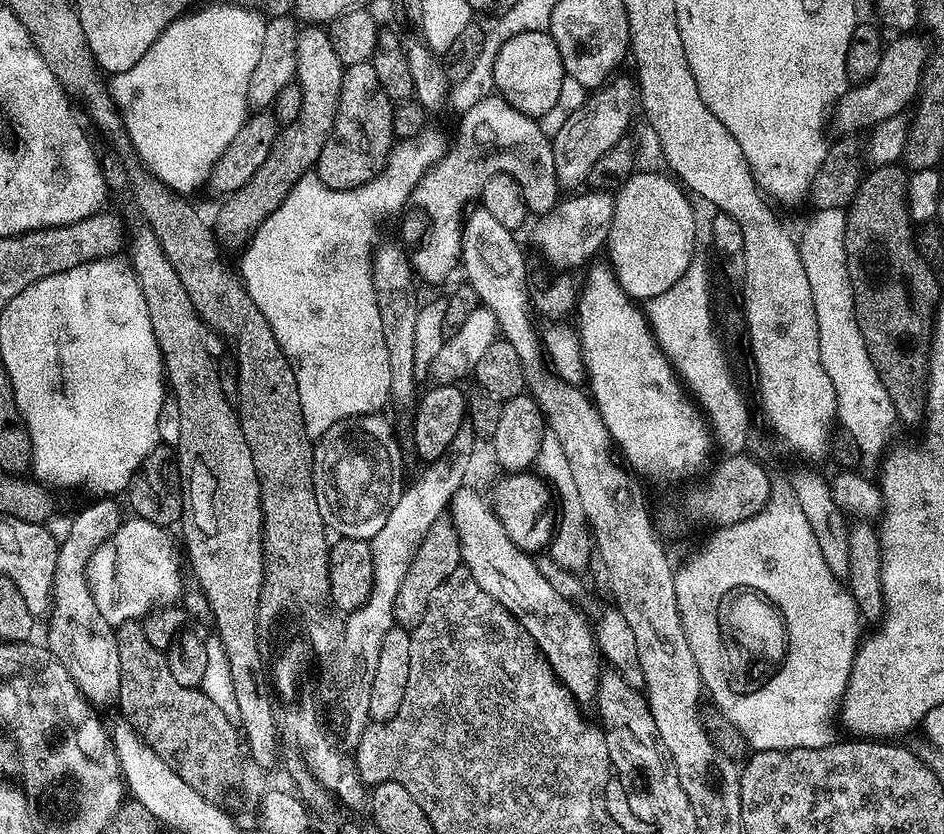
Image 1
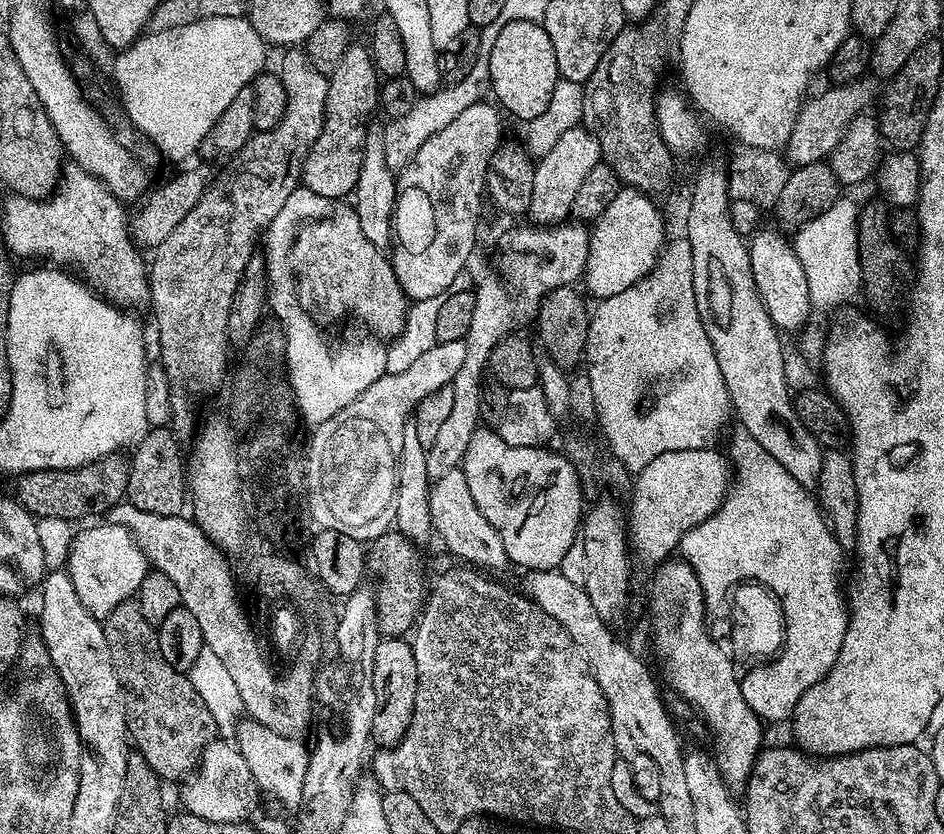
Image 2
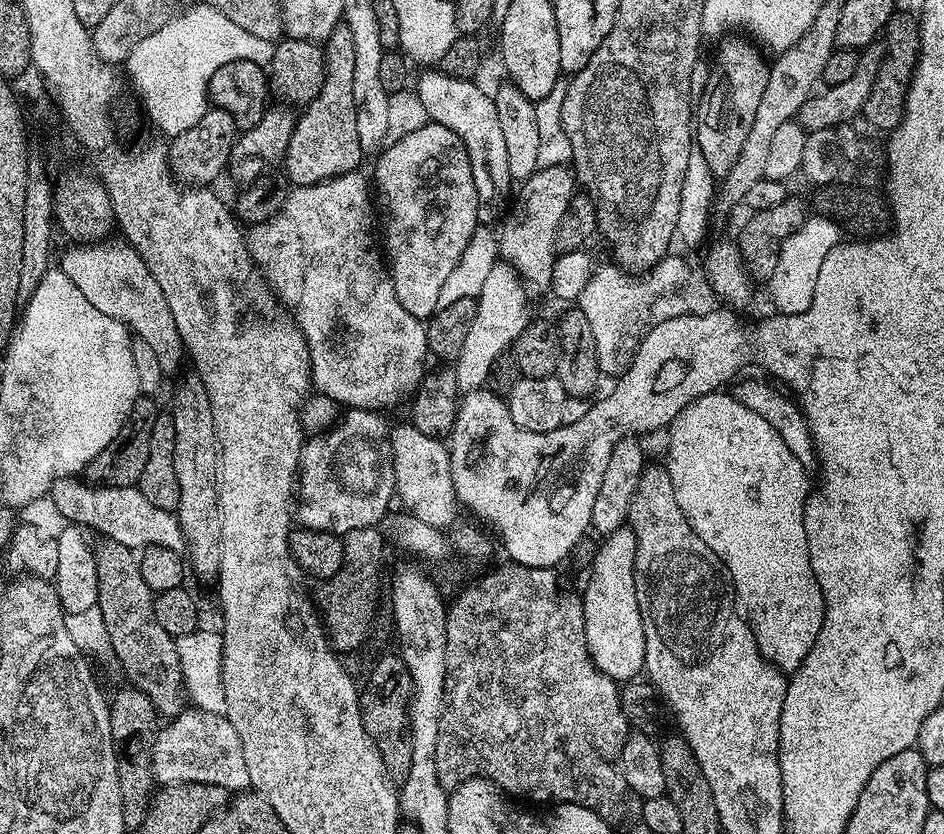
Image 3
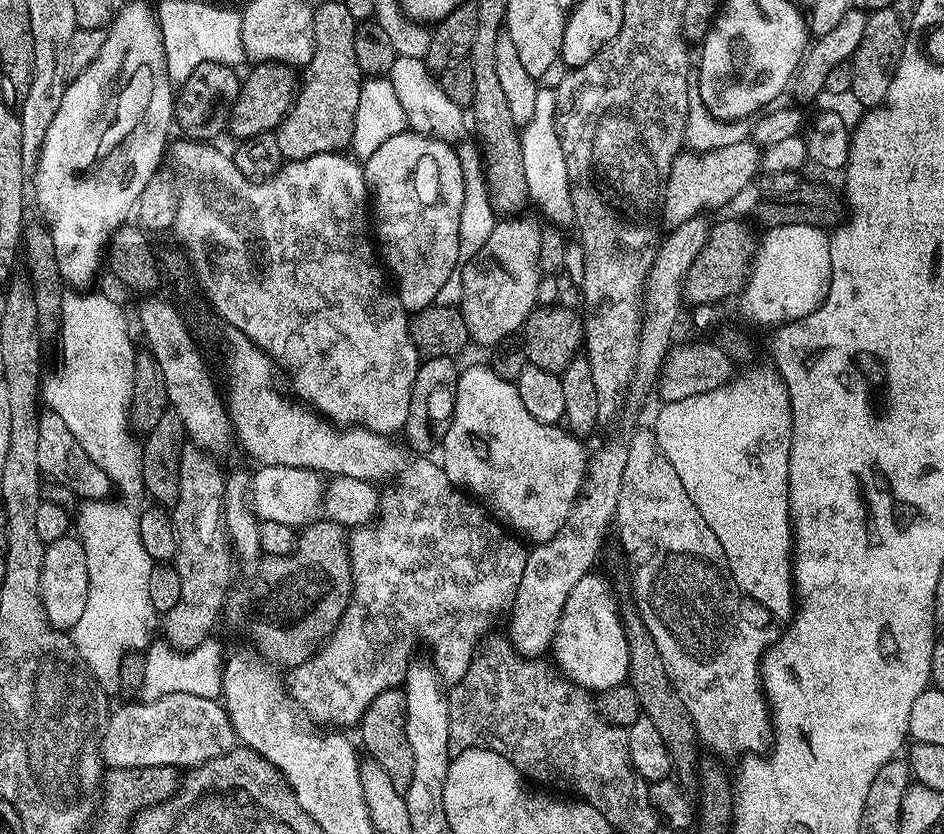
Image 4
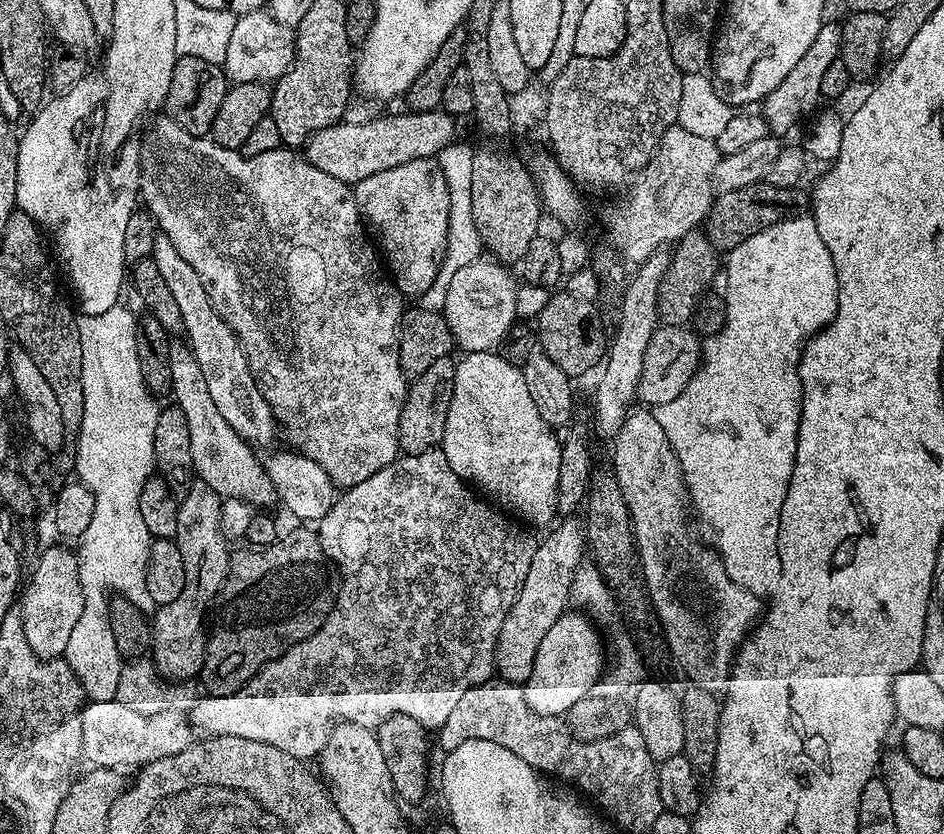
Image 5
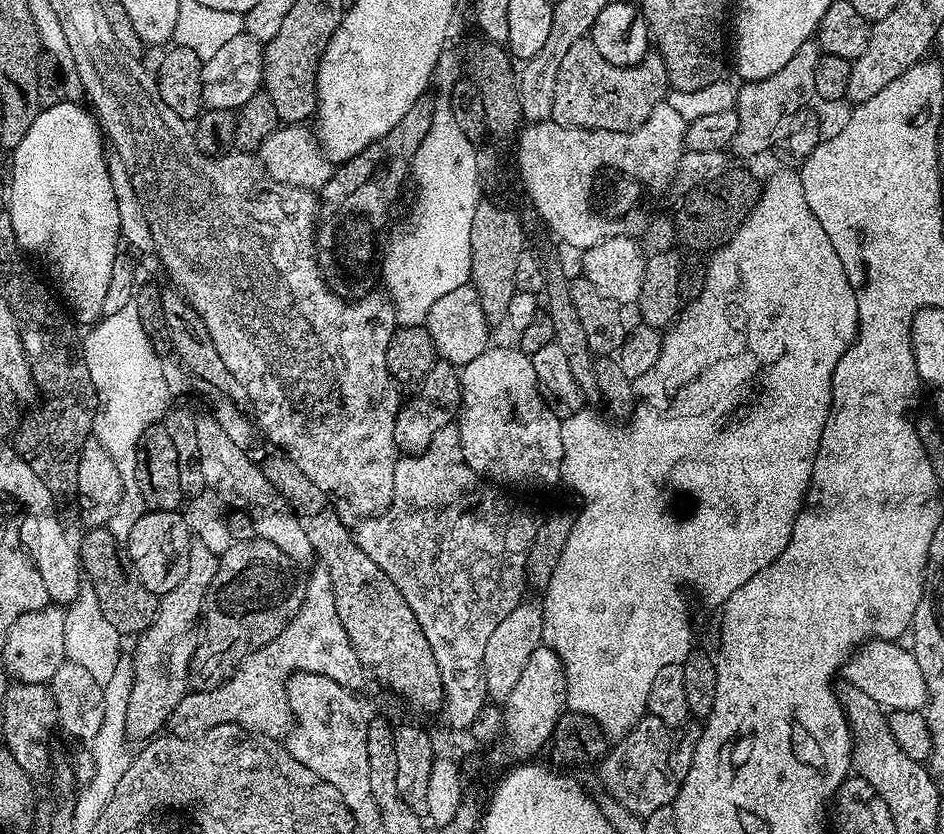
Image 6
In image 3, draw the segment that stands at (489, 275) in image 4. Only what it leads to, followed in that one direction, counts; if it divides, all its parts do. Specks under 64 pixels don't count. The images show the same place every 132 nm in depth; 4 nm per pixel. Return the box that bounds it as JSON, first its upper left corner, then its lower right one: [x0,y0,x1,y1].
[498,164,578,294]

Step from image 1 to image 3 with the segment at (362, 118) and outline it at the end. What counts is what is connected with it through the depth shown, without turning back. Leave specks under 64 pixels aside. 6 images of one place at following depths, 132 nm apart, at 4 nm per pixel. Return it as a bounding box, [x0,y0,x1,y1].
[282,22,361,188]

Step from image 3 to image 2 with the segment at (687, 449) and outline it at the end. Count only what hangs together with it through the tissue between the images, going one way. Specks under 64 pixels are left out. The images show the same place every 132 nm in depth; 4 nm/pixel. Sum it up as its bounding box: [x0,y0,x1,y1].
[678,430,850,721]

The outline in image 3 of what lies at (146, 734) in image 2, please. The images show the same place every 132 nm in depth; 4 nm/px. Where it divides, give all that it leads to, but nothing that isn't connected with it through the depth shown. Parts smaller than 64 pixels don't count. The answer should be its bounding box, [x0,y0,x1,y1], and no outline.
[94,540,186,718]

